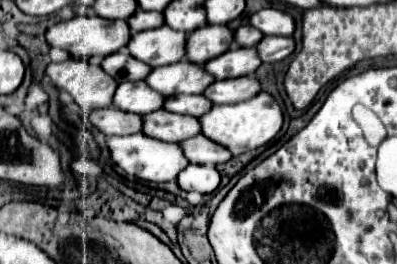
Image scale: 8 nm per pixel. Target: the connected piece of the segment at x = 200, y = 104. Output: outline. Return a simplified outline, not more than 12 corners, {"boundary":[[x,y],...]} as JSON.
{"boundary":[[175,95],[165,99],[171,113],[201,117],[213,103],[203,95]]}

